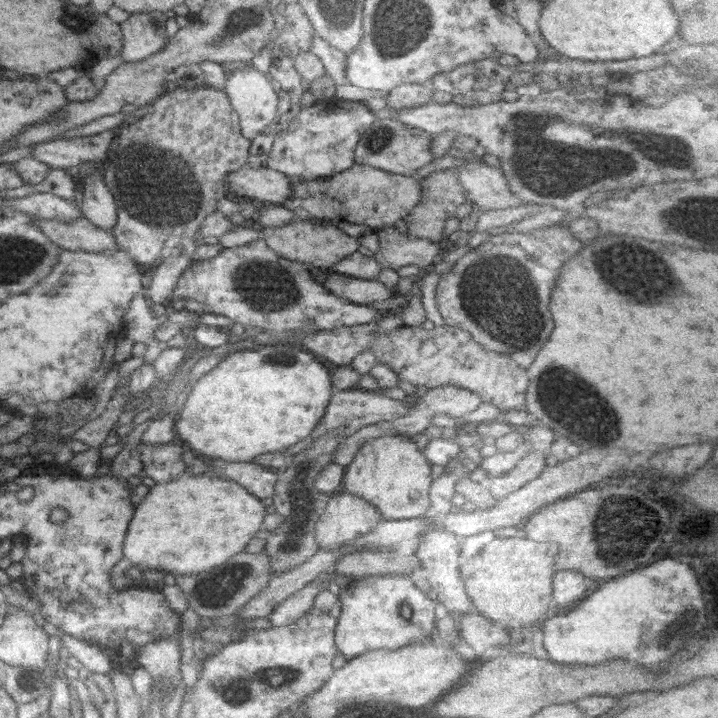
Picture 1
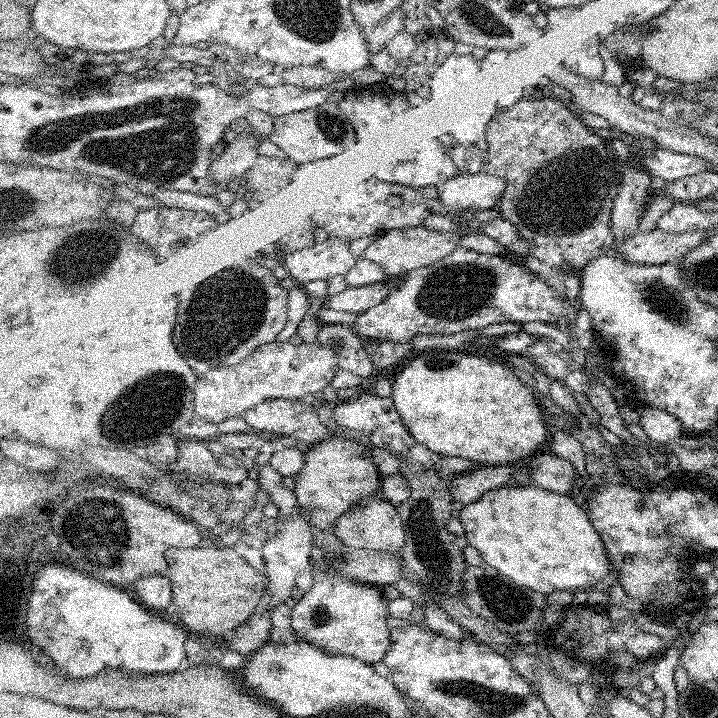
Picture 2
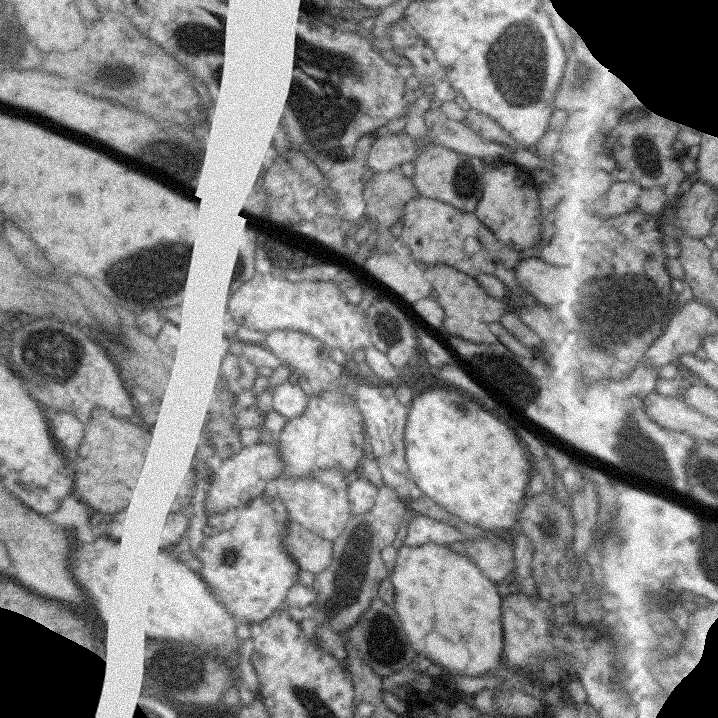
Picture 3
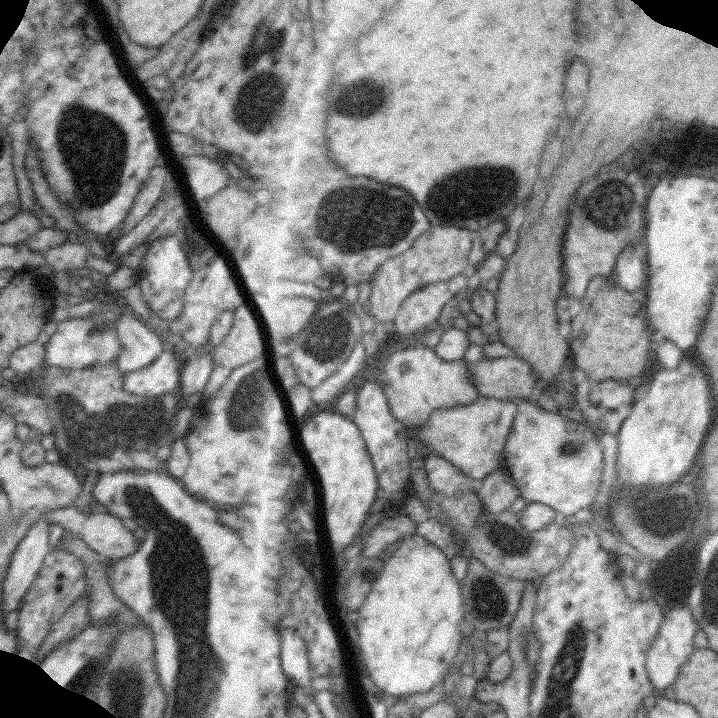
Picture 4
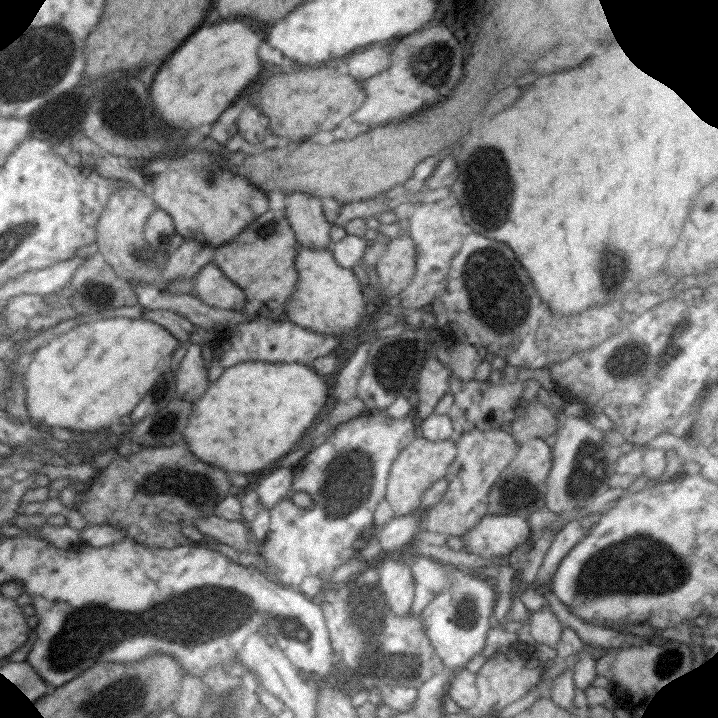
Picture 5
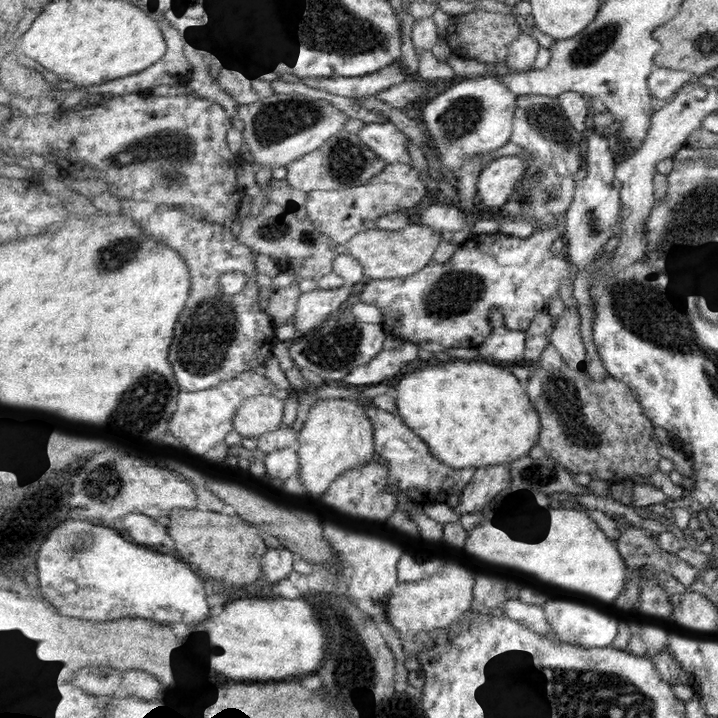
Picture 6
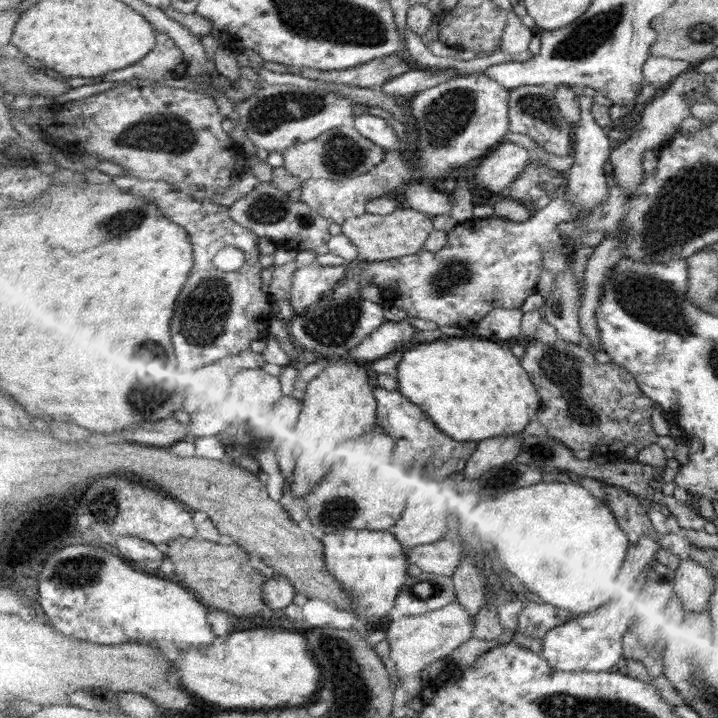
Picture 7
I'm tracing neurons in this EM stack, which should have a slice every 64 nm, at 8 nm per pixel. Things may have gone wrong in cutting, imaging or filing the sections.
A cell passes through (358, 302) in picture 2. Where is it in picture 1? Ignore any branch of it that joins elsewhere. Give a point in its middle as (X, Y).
(369, 292)

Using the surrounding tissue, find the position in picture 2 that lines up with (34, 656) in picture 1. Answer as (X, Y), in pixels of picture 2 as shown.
(695, 676)

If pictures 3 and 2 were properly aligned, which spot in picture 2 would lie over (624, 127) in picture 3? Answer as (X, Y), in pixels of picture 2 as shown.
(448, 9)

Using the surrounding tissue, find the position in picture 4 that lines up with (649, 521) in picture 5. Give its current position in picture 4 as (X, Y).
(132, 122)

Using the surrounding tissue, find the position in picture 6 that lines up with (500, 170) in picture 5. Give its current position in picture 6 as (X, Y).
(116, 416)

